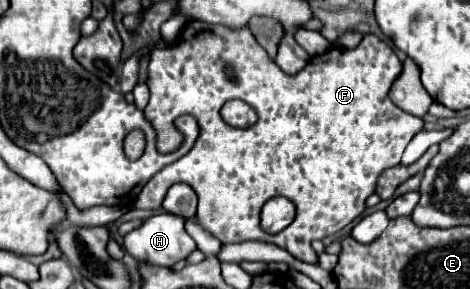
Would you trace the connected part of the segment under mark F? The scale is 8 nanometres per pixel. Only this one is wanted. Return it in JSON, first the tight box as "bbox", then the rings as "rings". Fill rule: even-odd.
{"bbox":[134,20,422,264],"rings":[[[190,20],[176,44],[150,52],[150,102],[144,114],[150,118],[152,126],[158,132],[158,150],[162,152],[178,148],[180,140],[178,130],[174,128],[174,120],[182,114],[190,114],[198,120],[200,136],[194,148],[184,158],[170,166],[164,166],[154,178],[150,178],[150,182],[146,182],[134,202],[134,208],[160,210],[168,188],[172,184],[184,182],[190,184],[198,194],[196,222],[212,232],[222,244],[246,240],[268,242],[288,250],[292,256],[304,262],[316,264],[316,254],[310,242],[336,234],[352,220],[356,220],[364,212],[364,202],[374,192],[380,172],[400,164],[406,144],[416,132],[422,130],[422,118],[402,112],[388,98],[388,90],[400,70],[402,62],[392,52],[392,48],[380,38],[368,34],[354,50],[344,48],[342,52],[334,46],[322,56],[310,58],[306,68],[302,68],[296,76],[286,76],[258,44],[248,24],[242,28],[230,28],[208,24],[202,20]],[[228,68],[232,68],[234,76],[228,76]],[[236,98],[244,100],[256,110],[258,122],[254,126],[240,130],[228,126],[222,120],[222,104]],[[218,174],[242,174],[242,178],[218,178]],[[274,196],[292,200],[296,206],[296,218],[288,228],[284,228],[284,232],[268,234],[260,228],[260,210]]]}

